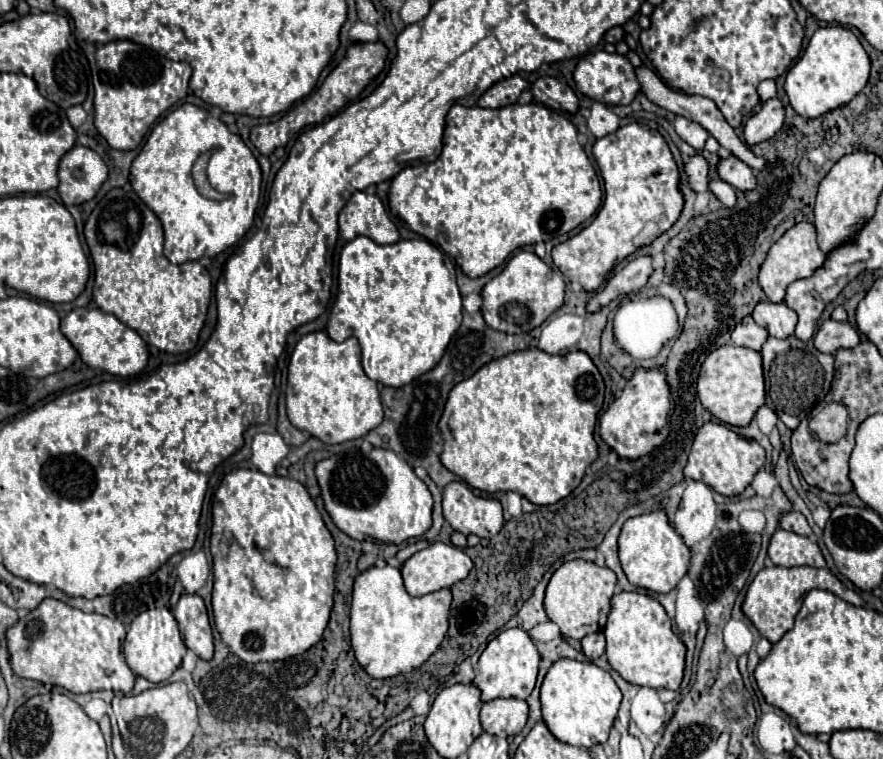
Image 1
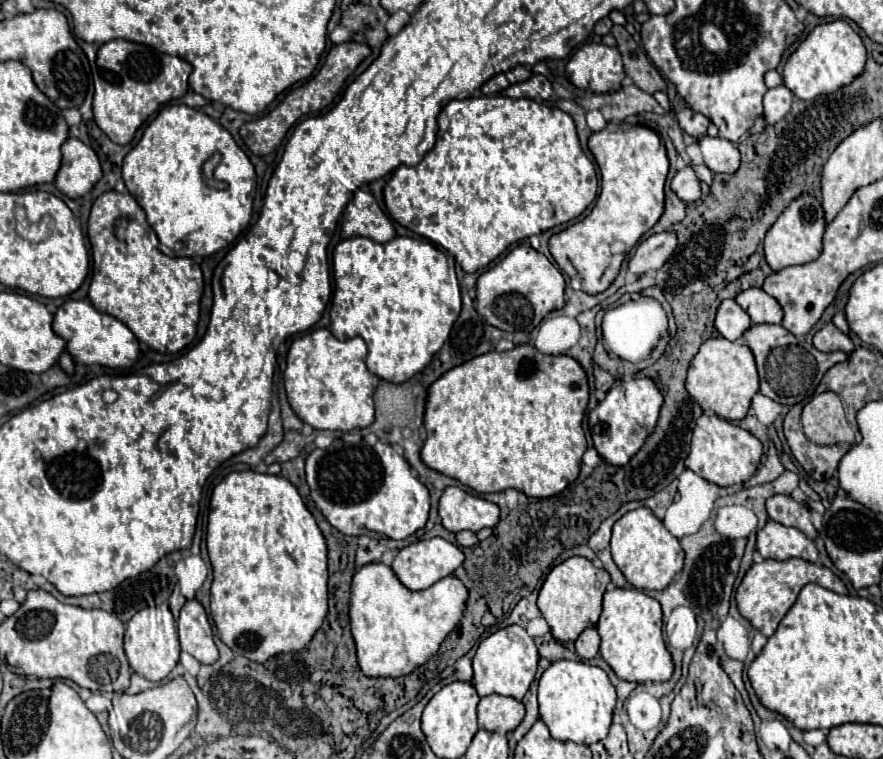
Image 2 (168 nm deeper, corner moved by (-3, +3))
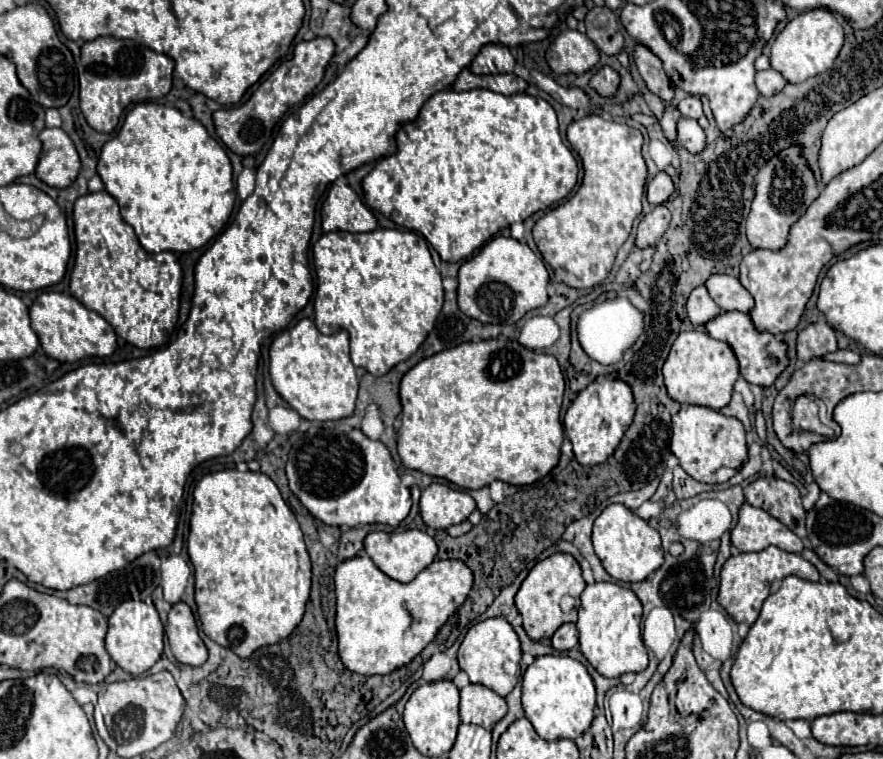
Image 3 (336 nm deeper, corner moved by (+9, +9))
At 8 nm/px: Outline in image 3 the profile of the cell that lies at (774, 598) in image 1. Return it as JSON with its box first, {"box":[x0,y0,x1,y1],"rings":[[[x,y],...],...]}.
{"box":[718,547,818,625],"rings":[[[766,547],[764,551],[758,553],[738,553],[732,555],[720,573],[720,593],[718,593],[718,603],[728,611],[728,615],[736,623],[746,623],[752,625],[758,619],[758,613],[762,609],[762,603],[770,595],[770,585],[778,579],[784,579],[788,575],[796,575],[808,581],[818,581],[818,569],[806,561],[804,557],[796,553],[782,551],[778,547]]]}

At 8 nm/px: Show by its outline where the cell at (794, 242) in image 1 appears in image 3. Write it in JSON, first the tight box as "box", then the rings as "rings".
{"box":[746,147,820,251],"rings":[[[788,147],[770,159],[756,177],[756,197],[746,219],[746,235],[754,249],[778,251],[786,245],[790,227],[806,213],[806,209],[820,195],[812,171],[806,165],[806,159],[800,155],[798,147]]]}

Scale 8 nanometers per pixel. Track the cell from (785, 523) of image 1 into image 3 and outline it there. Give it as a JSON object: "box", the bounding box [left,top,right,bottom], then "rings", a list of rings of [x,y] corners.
{"box":[744,477,806,537],"rings":[[[760,477],[744,487],[744,497],[752,507],[764,509],[798,537],[806,537],[806,511],[792,483],[778,477]]]}

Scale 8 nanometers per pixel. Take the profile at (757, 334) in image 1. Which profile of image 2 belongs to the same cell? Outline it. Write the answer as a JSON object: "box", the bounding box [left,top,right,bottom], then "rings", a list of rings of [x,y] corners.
{"box":[714,299,750,341],"rings":[[[724,299],[716,309],[714,327],[728,341],[736,341],[742,337],[742,331],[750,327],[750,317],[732,299]]]}

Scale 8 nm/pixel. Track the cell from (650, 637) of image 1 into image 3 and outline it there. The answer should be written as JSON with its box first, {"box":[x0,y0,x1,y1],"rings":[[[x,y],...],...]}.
{"box":[576,583,648,677],"rings":[[[592,583],[582,593],[576,627],[580,631],[580,651],[590,665],[604,677],[640,673],[648,667],[648,649],[640,631],[642,603],[632,589],[616,583]]]}

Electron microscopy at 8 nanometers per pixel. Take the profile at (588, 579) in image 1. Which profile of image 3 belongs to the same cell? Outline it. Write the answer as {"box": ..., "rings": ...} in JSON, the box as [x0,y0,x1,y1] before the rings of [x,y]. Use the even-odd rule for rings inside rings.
{"box":[516,553,586,641],"rings":[[[554,553],[548,559],[536,563],[516,593],[516,607],[524,619],[522,625],[524,625],[526,633],[536,641],[550,639],[560,625],[564,625],[568,621],[574,623],[584,587],[586,587],[586,581],[582,577],[580,563],[570,553]],[[564,595],[570,595],[576,599],[576,607],[568,613],[560,609],[560,601]]]}

